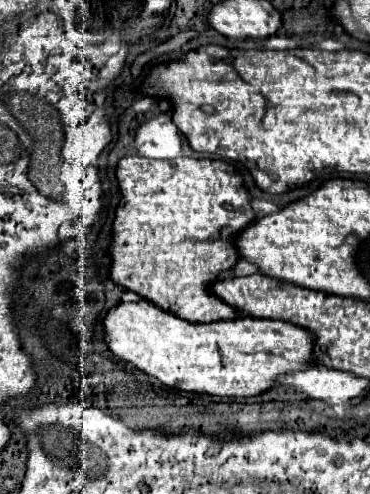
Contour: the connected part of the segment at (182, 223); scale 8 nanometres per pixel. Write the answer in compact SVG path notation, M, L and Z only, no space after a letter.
M123 157L115 167L115 175L121 199L115 209L111 243L107 247L111 257L111 281L191 323L211 323L237 317L233 307L207 291L207 285L213 283L221 271L231 269L237 259L235 247L231 245L233 233L255 219L253 209L249 207L251 197L247 195L235 167L217 159L177 157L175 161L157 161L147 157Z

